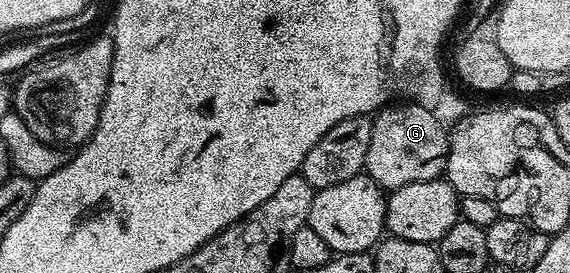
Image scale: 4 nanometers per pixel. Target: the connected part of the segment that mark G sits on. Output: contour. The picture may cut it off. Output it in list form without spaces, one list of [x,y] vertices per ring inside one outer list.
[[[396,102],[375,113],[370,134],[370,150],[366,150],[364,172],[375,184],[385,190],[410,186],[410,182],[426,182],[445,175],[448,166],[449,133],[444,132],[437,113],[430,108],[411,102]]]

